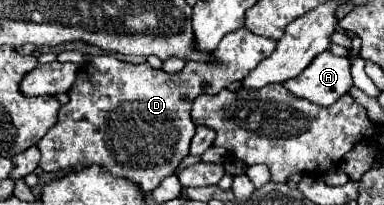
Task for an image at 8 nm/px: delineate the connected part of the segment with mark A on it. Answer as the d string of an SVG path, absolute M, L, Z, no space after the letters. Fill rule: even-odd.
M329 51L317 55L311 65L295 79L283 83L295 97L307 99L315 105L329 107L343 93L353 87L351 61L347 57L337 57Z

